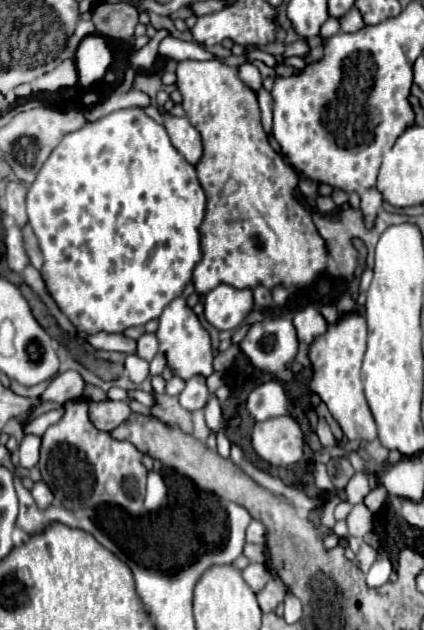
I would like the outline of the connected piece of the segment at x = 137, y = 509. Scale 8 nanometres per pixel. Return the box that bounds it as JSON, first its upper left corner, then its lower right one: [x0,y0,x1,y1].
[38,398,148,514]

